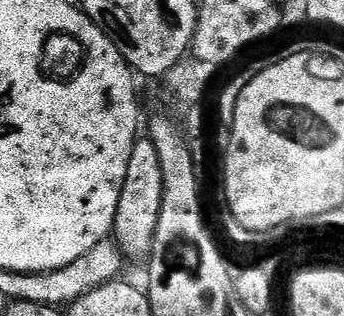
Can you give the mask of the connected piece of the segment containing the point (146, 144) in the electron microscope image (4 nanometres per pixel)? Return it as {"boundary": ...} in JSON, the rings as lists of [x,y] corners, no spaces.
{"boundary":[[[139,138],[132,146],[132,159],[128,162],[128,178],[120,190],[120,206],[116,210],[114,219],[113,239],[122,250],[123,257],[142,256],[149,257],[150,247],[154,245],[156,222],[160,218],[160,202],[164,194],[164,174],[160,174],[160,158],[156,154],[156,146],[152,146],[149,138]]]}

